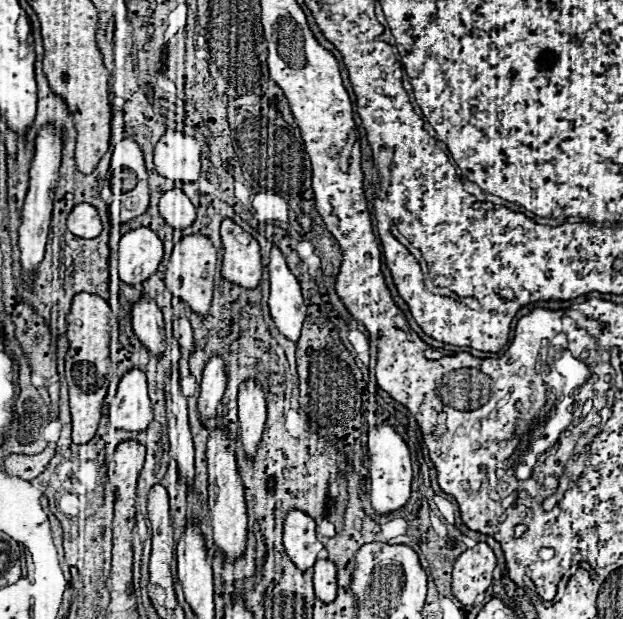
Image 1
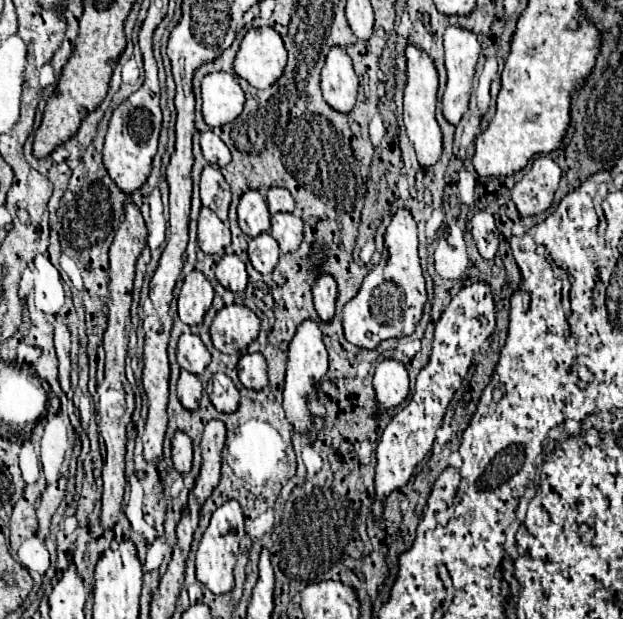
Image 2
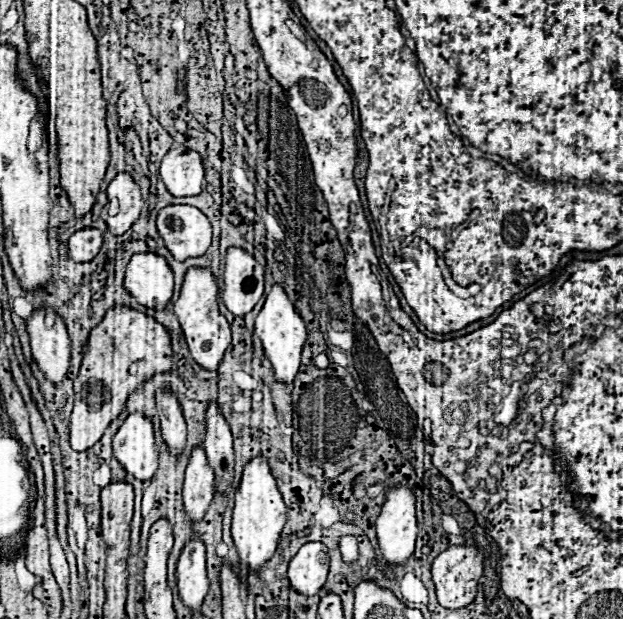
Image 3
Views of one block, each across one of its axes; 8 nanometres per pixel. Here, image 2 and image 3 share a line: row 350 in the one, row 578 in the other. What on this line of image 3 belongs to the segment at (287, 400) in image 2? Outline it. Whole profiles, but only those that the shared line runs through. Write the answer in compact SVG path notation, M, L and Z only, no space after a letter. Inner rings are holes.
M322 542L304 544L290 560L288 580L290 586L306 596L318 594L328 576L328 548Z

